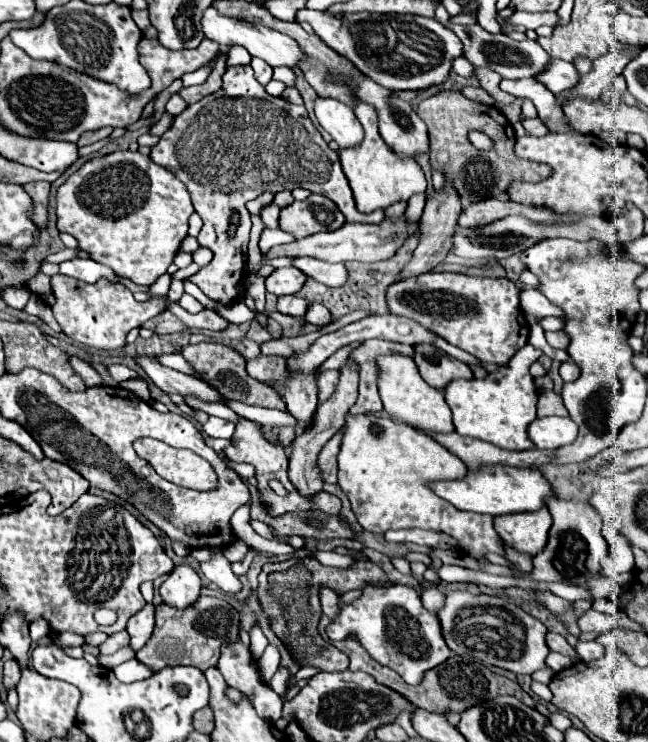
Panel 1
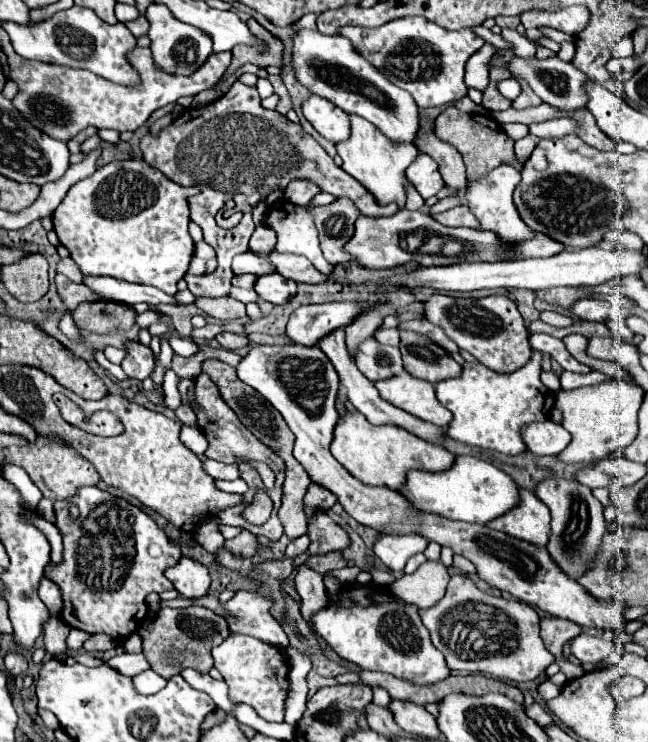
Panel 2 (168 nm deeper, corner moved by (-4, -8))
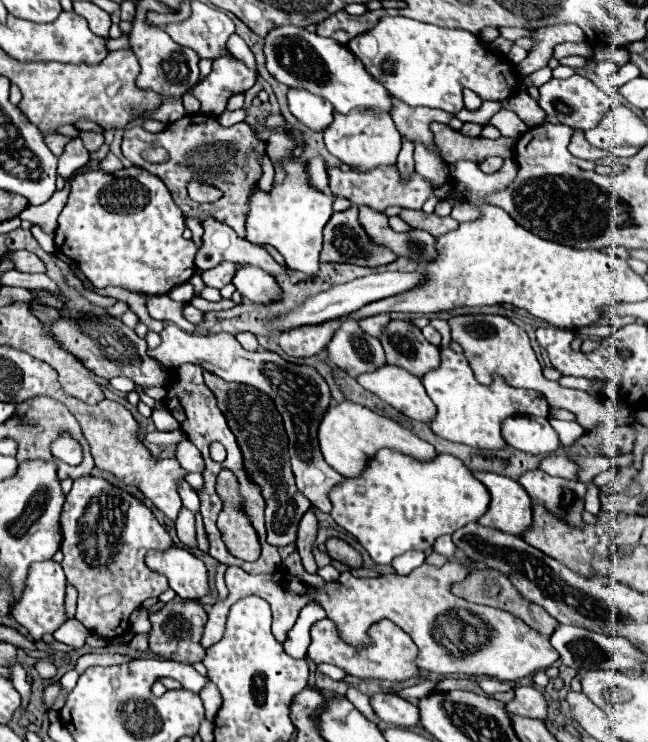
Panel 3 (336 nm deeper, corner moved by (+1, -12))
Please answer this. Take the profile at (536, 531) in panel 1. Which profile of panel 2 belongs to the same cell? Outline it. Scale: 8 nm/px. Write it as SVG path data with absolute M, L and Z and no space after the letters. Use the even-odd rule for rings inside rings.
M519 488L519 502L513 510L491 520L487 526L507 532L519 540L529 540L531 544L545 546L549 540L549 508L525 488Z

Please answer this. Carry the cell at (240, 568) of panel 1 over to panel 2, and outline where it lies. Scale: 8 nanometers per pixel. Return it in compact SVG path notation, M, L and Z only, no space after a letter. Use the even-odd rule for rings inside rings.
M303 535L291 542L285 551L285 554L279 560L295 559L300 554L307 551L310 545L310 539L307 535Z

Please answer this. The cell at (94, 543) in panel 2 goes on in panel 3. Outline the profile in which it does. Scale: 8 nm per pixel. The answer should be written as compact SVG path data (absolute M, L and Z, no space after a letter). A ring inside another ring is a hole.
M84 476L74 482L66 496L60 524L64 534L62 568L66 580L78 590L76 620L102 638L114 640L124 636L130 630L130 614L140 608L146 598L160 596L168 590L168 580L164 580L162 574L152 572L144 558L150 550L172 548L174 542L170 534L160 526L150 508L132 498L128 492L96 476ZM112 592L118 592L122 602L112 612L104 612L98 606L98 598Z

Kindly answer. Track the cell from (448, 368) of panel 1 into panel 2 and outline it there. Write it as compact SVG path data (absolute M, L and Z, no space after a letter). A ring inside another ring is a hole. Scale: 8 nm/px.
M401 332L399 350L403 358L403 368L409 374L423 378L431 384L453 378L461 372L461 366L449 356L449 352L423 334Z

